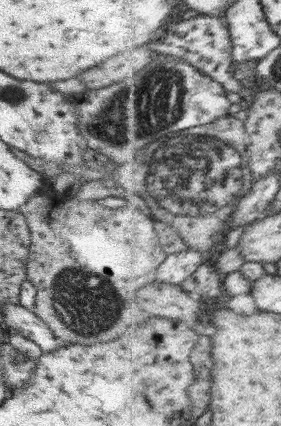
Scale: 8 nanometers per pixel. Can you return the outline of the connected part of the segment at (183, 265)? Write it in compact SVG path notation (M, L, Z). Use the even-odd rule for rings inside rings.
M191 249L182 253L171 254L158 267L157 283L182 285L183 281L187 281L189 276L195 273L203 263L205 263L203 253Z

